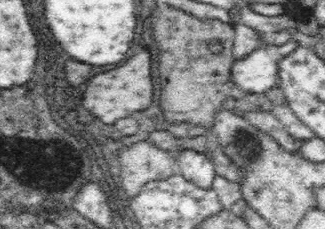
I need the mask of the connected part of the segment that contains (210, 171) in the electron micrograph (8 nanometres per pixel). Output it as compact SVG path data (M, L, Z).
M188 149L179 151L175 158L179 175L203 189L212 188L217 175L214 163L208 156Z

